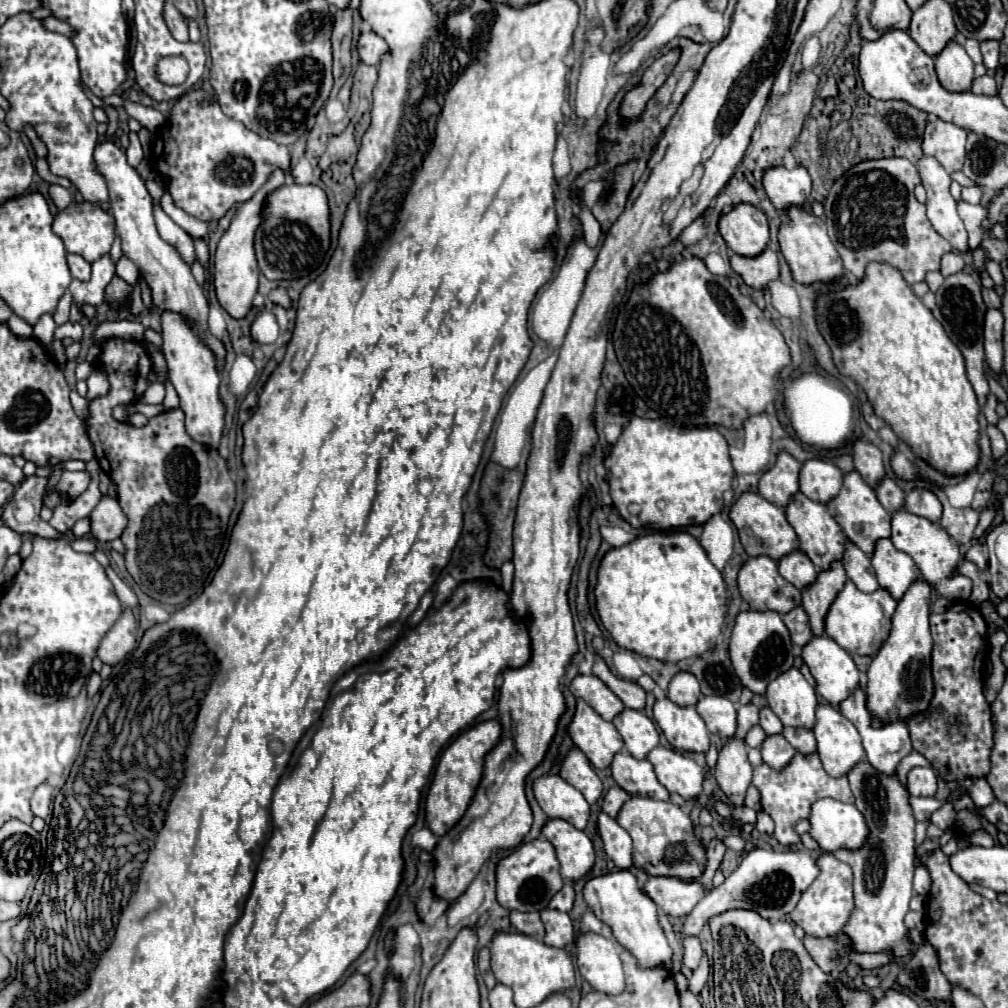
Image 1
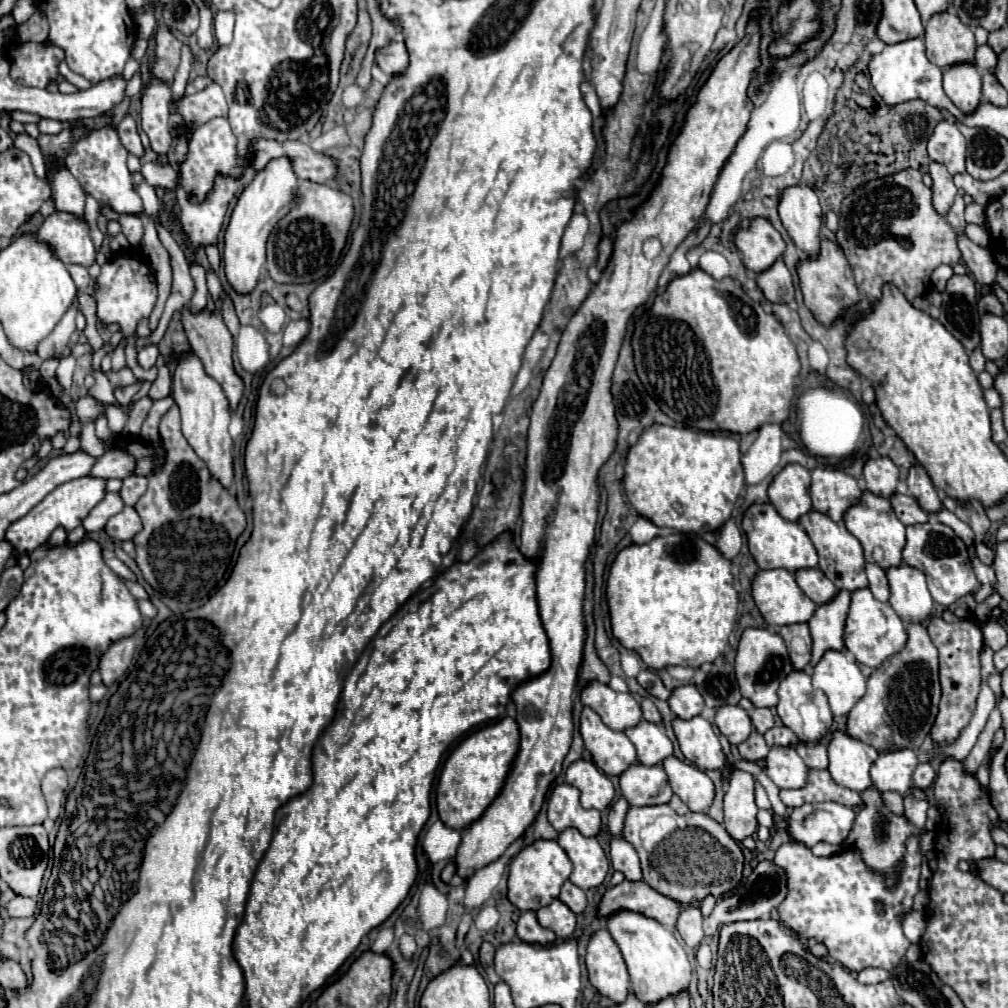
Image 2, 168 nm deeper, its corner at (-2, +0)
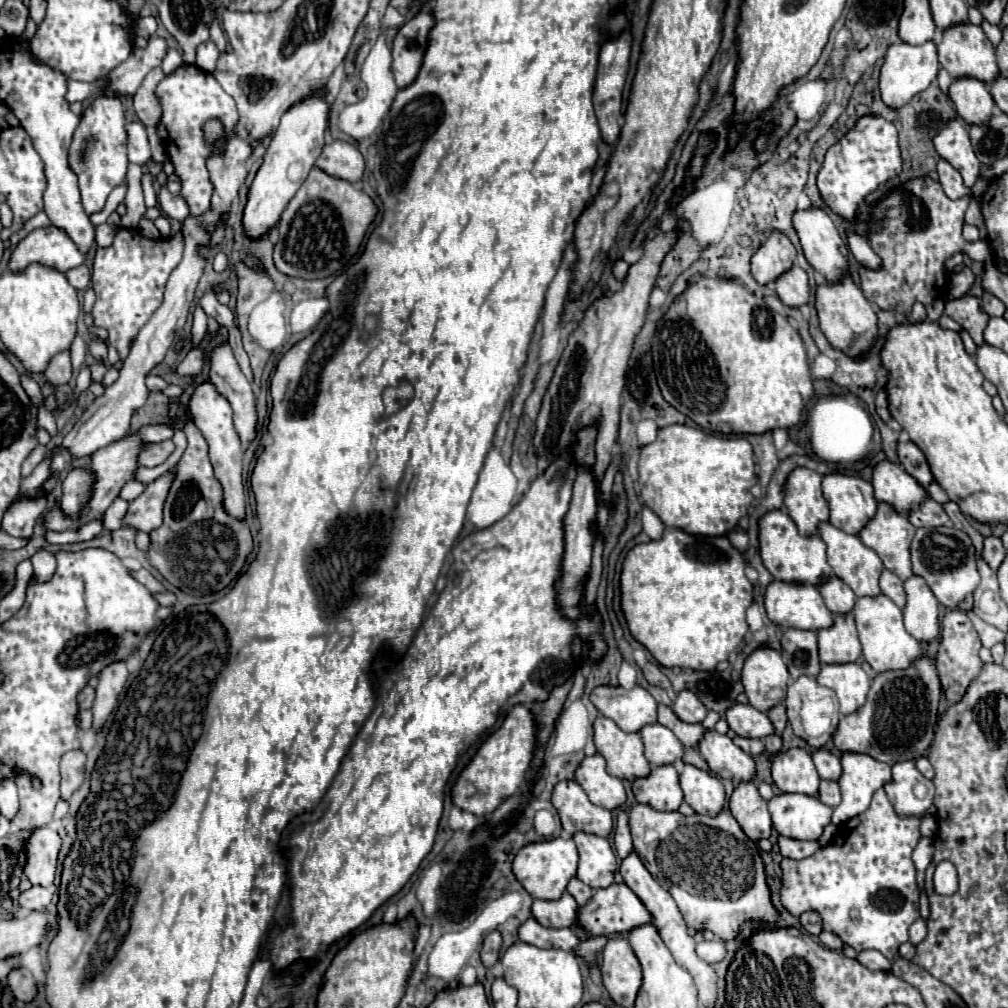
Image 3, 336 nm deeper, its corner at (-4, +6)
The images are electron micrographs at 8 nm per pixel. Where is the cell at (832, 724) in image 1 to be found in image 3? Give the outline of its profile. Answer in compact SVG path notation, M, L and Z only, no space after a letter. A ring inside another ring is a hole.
M842 754L844 774L838 780L842 790L842 802L834 808L832 822L838 826L848 818L862 814L878 788L892 780L892 770L888 764L874 760L866 754Z

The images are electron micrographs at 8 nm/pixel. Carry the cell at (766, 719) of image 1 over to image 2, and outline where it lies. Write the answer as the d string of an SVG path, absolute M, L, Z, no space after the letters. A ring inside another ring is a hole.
M774 726L764 732L764 738L766 738L768 746L790 746L794 732L786 726Z

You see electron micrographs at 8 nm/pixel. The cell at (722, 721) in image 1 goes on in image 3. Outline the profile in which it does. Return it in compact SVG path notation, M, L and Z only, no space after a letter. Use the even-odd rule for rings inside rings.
M736 704L730 706L728 712L724 714L728 726L744 738L764 738L774 734L774 726L768 718L768 714L756 710L750 704Z

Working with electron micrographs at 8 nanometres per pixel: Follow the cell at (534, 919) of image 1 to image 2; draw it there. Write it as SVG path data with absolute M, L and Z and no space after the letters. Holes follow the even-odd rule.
M522 912L518 918L516 934L524 942L534 942L534 944L552 944L556 940L556 934L544 926L538 924L536 912Z

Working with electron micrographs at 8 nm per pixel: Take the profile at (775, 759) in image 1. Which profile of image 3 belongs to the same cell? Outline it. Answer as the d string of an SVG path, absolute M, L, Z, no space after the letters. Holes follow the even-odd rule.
M790 748L776 754L772 762L772 778L782 792L800 792L818 798L820 776L810 754L802 748Z

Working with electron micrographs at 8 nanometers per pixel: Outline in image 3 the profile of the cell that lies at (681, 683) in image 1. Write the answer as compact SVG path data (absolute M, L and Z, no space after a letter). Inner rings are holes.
M680 692L674 700L674 714L688 724L698 724L706 718L706 708L704 704L700 704L700 700L696 700L696 696L692 696L692 692Z

